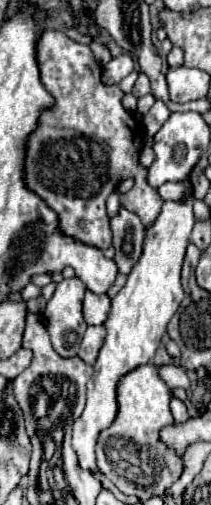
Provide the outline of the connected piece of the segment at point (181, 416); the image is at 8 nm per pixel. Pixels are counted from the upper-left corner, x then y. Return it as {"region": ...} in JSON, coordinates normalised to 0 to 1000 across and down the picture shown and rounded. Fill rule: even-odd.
{"region":[[[815,790],[806,794],[806,810],[815,810],[815,822],[844,838],[882,834],[891,830],[891,814],[882,814],[882,802],[853,794],[853,790]]]}

